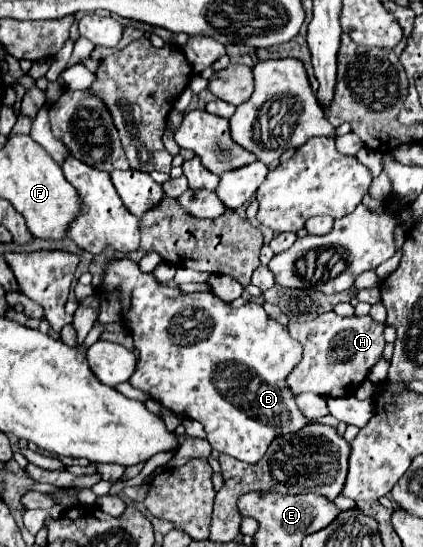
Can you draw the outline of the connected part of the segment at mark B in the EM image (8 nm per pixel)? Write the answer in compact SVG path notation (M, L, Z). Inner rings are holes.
M119 259L119 261L111 261L107 265L107 271L105 271L105 281L101 285L101 291L119 291L121 293L121 305L123 305L123 321L127 325L127 329L131 331L131 337L133 337L133 343L137 347L137 353L139 353L139 363L137 363L137 369L133 373L133 377L129 379L129 383L145 393L149 393L155 401L163 403L167 409L171 409L173 413L181 415L181 417L189 417L189 419L195 419L199 421L203 427L205 427L205 433L207 433L207 441L211 443L211 447L219 453L225 453L225 455L231 455L243 463L257 463L269 449L269 445L273 443L275 437L279 435L287 435L287 433L295 433L299 429L303 429L305 425L313 423L309 421L297 407L295 403L295 395L289 391L287 387L287 375L291 373L291 369L297 367L299 359L303 357L303 347L299 341L291 339L287 327L279 325L277 321L273 321L263 305L259 303L249 303L245 307L239 307L239 309L233 309L229 307L225 301L221 301L217 295L213 293L181 293L177 287L169 287L169 285L159 285L157 279L151 275L151 273L141 273L137 263L129 261L129 259Z

